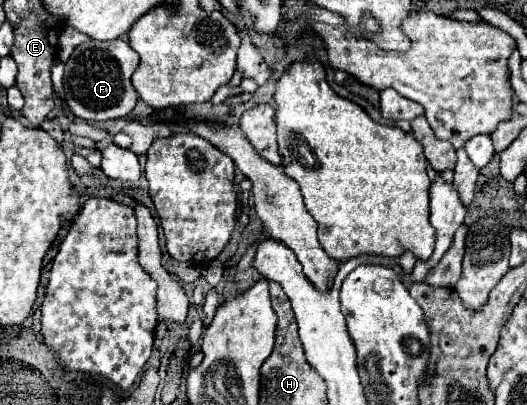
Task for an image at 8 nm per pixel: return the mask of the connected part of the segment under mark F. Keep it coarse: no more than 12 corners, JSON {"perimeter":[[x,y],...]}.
{"perimeter":[[121,38],[77,46],[63,78],[69,110],[127,116],[137,52]]}

